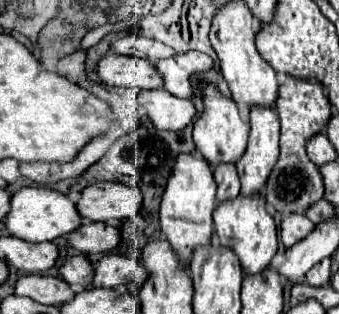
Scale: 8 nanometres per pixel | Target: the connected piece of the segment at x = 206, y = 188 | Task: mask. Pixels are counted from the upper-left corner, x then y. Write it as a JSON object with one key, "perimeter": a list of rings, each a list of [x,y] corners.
{"perimeter":[[[179,152],[175,156],[175,168],[171,170],[161,200],[159,222],[161,222],[161,230],[165,232],[171,246],[175,246],[179,260],[185,266],[189,266],[193,248],[211,240],[211,228],[213,228],[211,214],[217,204],[215,192],[217,192],[217,184],[213,178],[211,164],[203,156],[197,156],[197,152]]]}

